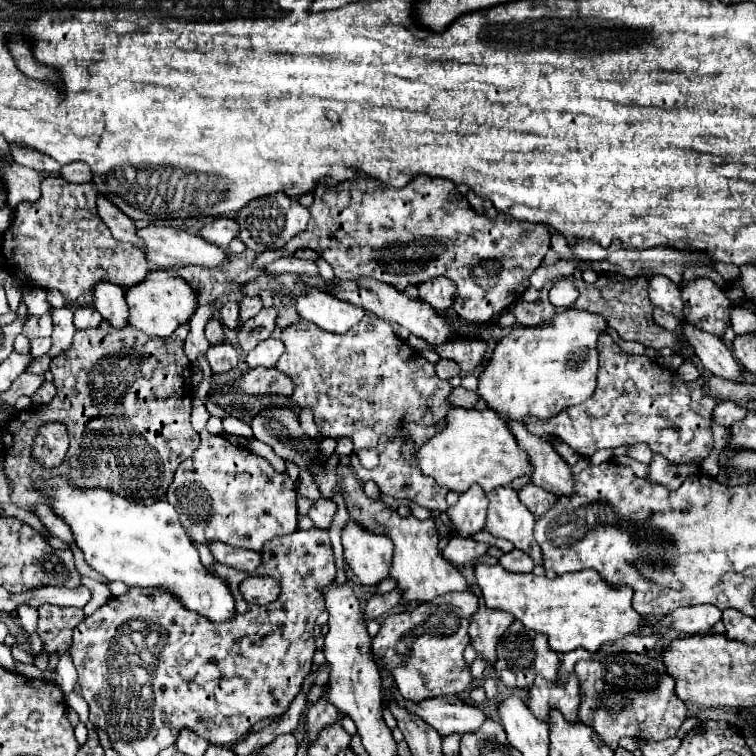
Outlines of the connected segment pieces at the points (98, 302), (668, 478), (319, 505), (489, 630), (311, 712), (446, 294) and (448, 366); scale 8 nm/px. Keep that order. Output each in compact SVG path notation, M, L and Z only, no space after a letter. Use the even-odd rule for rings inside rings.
M98 283L98 287L94 287L94 307L112 327L122 329L128 325L130 309L122 287L114 287L112 283Z
M654 455L654 459L648 463L648 475L646 481L664 485L668 489L678 489L680 483L688 477L688 473L700 473L702 465L698 463L666 463L662 455Z
M320 497L318 501L314 501L314 505L312 505L308 517L314 521L316 527L328 529L328 527L330 527L330 521L332 521L332 517L334 517L334 513L336 513L336 503L330 501L330 499L322 499L322 497Z
M478 607L478 611L470 619L470 637L472 645L488 665L494 663L496 657L496 643L502 637L502 633L510 627L514 617L506 611L494 611L488 607Z
M324 695L308 709L308 713L306 713L306 725L304 725L304 731L306 731L306 737L308 737L308 743L312 745L316 739L318 739L318 735L320 735L320 731L324 729L324 727L328 727L328 725L332 725L336 719L338 719L338 709L332 705L332 703L328 703L326 699L324 699Z
M434 277L434 279L424 281L422 285L418 285L420 299L430 303L436 311L444 311L452 305L454 289L456 289L456 285L446 277Z
M440 359L436 363L436 375L440 379L452 379L452 377L460 375L460 367L454 361L450 361L450 359Z

